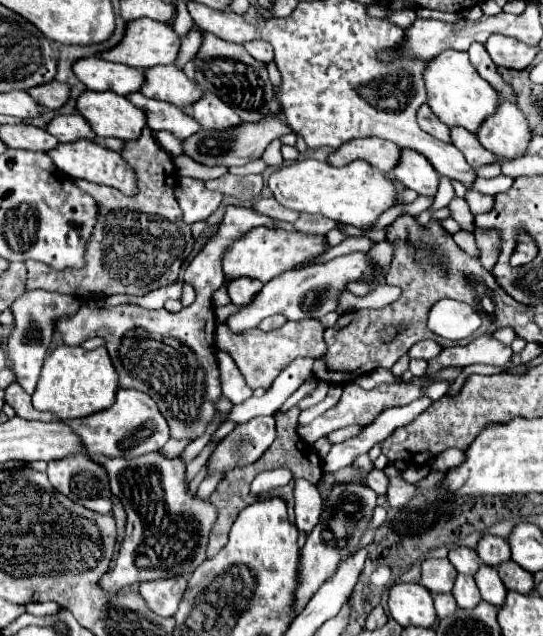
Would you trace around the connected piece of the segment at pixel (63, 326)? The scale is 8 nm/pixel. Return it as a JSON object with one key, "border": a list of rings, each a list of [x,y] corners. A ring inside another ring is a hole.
{"border":[[[229,204],[217,232],[207,240],[185,270],[185,278],[197,278],[197,282],[193,282],[197,296],[195,302],[181,312],[167,312],[165,308],[147,310],[137,304],[119,304],[113,308],[81,306],[73,316],[61,316],[61,320],[55,324],[55,332],[61,334],[67,346],[81,346],[93,336],[105,338],[105,346],[119,374],[119,386],[149,394],[161,408],[161,414],[169,424],[171,438],[185,438],[191,442],[203,436],[215,416],[221,414],[215,408],[221,398],[221,382],[213,348],[217,322],[213,322],[215,312],[211,298],[213,292],[225,282],[225,274],[221,270],[221,256],[225,248],[229,248],[229,244],[237,240],[241,232],[245,234],[253,226],[275,226],[297,232],[295,224],[291,222],[275,220],[249,206]]]}

